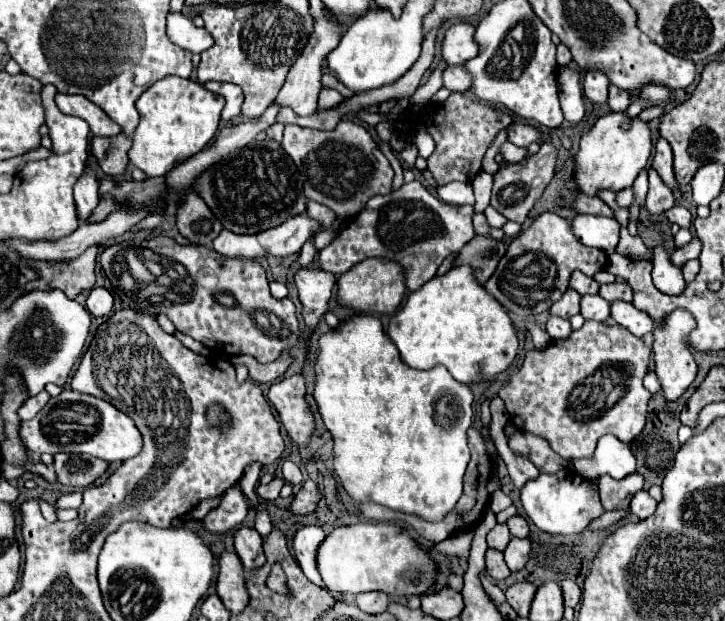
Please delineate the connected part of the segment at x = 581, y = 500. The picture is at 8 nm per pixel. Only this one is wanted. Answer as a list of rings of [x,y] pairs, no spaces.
[[[572,468],[560,470],[556,474],[540,474],[536,480],[530,480],[522,488],[522,506],[528,518],[548,534],[578,534],[590,520],[604,512],[598,494],[588,488],[588,482]]]

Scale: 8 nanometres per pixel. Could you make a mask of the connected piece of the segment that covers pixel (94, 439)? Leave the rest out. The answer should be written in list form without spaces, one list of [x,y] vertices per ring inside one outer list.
[[[64,388],[60,396],[52,398],[32,420],[20,424],[20,440],[24,440],[24,448],[32,454],[78,452],[92,454],[106,462],[124,462],[138,456],[142,450],[142,434],[124,412],[110,402],[70,388]]]

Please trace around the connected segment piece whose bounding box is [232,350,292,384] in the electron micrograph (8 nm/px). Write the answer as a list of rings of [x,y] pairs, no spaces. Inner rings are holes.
[[[284,350],[280,354],[280,358],[276,358],[274,362],[268,362],[268,364],[260,364],[252,356],[232,358],[232,364],[244,364],[250,370],[250,380],[254,380],[258,384],[268,384],[268,382],[274,382],[276,378],[280,378],[286,372],[286,368],[290,366],[290,362],[292,362],[292,358],[290,358],[288,350]]]

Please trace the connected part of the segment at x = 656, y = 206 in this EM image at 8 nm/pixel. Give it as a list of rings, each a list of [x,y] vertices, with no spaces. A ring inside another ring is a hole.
[[[654,168],[648,170],[648,180],[650,180],[650,190],[646,196],[646,208],[650,214],[662,214],[668,208],[674,206],[674,196],[666,184],[662,184],[662,178]]]

